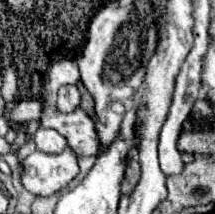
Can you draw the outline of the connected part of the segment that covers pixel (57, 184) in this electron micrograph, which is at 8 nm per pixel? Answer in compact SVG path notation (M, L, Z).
M65 147L61 153L35 151L23 161L23 185L35 195L53 195L65 189L79 173L77 153Z

